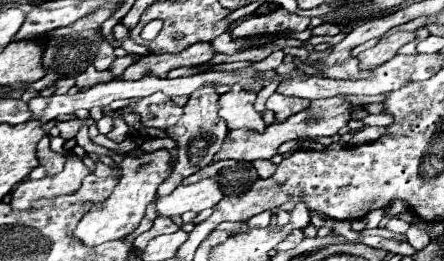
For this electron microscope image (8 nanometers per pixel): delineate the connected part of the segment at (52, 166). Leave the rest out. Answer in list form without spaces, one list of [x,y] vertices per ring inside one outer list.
[[[42,140],[38,144],[38,158],[40,164],[30,172],[30,178],[44,178],[44,176],[54,176],[56,172],[60,172],[62,164],[64,164],[64,156],[52,152],[50,148],[50,140]]]

